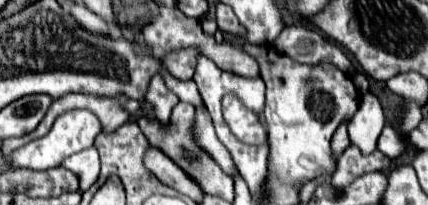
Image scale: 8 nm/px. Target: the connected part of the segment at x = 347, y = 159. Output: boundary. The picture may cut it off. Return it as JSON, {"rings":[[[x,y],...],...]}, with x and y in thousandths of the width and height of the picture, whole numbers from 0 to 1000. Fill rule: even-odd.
{"rings":[[[818,707],[785,795],[785,844],[776,844],[771,902],[780,922],[804,922],[813,912],[832,863],[846,863],[864,834],[907,834],[911,785],[897,766],[897,746],[869,746],[869,756],[846,756],[836,717]]]}

